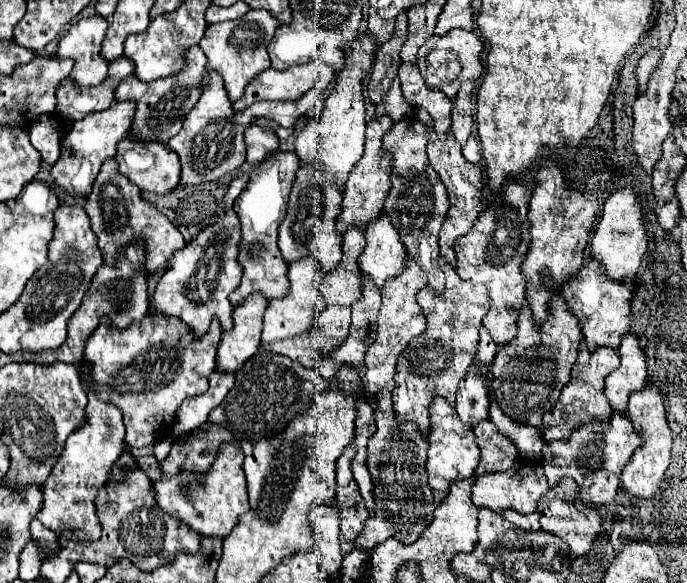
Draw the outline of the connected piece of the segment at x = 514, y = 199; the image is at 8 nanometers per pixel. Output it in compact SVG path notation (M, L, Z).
M510 182L506 188L494 196L496 204L490 204L482 216L474 222L472 230L456 240L456 260L458 260L458 276L462 280L484 282L490 294L490 308L484 316L484 328L492 336L492 340L502 346L508 344L518 328L516 320L524 306L526 296L526 280L522 276L522 260L530 248L530 222L528 222L528 204L526 204L526 188L520 182Z

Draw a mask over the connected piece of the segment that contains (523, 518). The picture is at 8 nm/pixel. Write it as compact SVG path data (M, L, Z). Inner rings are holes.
M506 510L504 516L506 516L510 522L514 522L518 528L522 528L522 530L536 532L536 530L540 528L540 524L538 524L538 512L520 514L520 512L516 512L516 510Z

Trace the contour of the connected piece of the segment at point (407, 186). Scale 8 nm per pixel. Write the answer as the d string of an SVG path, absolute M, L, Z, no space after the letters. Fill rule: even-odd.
M402 120L396 122L388 136L382 138L382 148L392 154L392 194L386 198L384 210L390 216L394 228L400 234L402 244L408 250L408 256L416 260L416 264L426 270L428 274L428 286L434 292L444 290L444 274L440 270L438 258L438 232L442 228L442 222L448 214L450 200L446 196L446 186L442 180L438 180L436 172L430 168L426 158L426 144L428 134L426 126L420 120Z

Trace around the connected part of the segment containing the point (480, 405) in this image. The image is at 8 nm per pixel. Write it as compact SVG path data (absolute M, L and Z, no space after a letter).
M472 364L456 392L456 412L464 424L480 424L488 418L488 382L486 368Z

